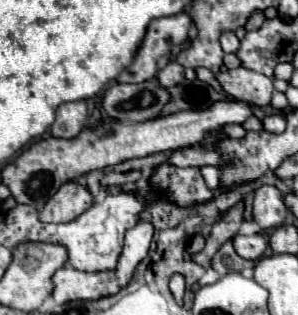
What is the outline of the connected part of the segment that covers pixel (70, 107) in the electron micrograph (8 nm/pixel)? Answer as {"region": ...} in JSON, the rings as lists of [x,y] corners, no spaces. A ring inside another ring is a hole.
{"region":[[[67,102],[57,108],[55,122],[51,126],[51,136],[55,138],[75,138],[87,122],[87,104],[85,102]]]}

